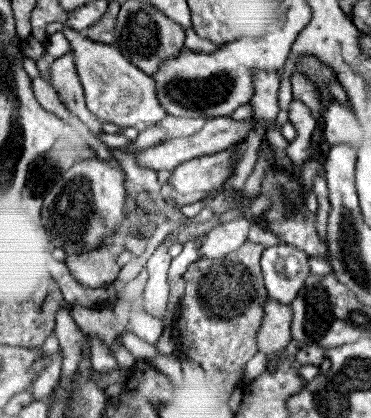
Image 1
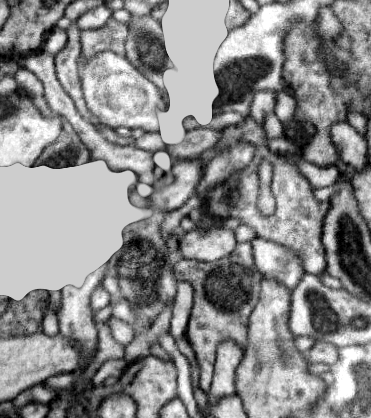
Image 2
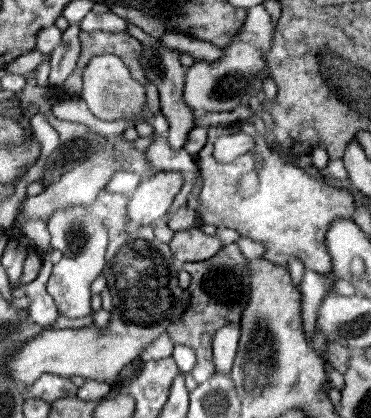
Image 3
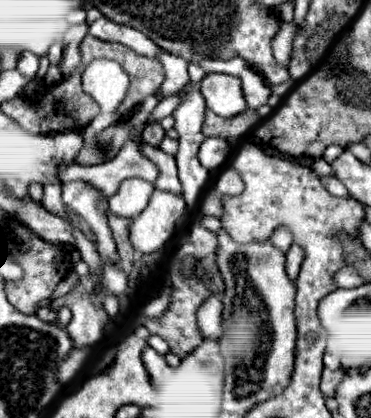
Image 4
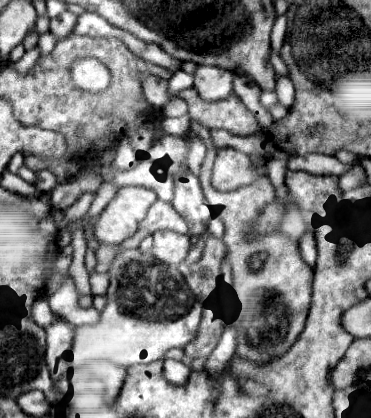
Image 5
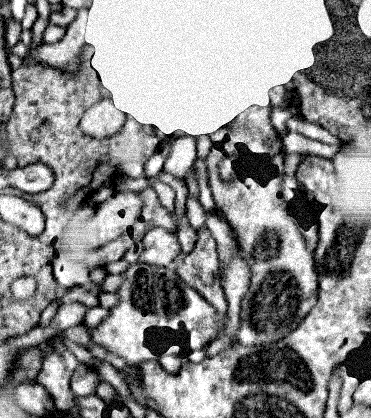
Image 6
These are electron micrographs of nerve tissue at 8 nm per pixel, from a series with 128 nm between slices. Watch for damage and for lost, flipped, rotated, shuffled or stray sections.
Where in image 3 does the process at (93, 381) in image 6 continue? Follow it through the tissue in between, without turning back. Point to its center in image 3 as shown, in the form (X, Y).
(51, 388)

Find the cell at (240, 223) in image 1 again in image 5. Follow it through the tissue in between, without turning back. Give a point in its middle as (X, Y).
(170, 248)

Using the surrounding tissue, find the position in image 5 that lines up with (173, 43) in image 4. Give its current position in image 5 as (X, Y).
(164, 36)

